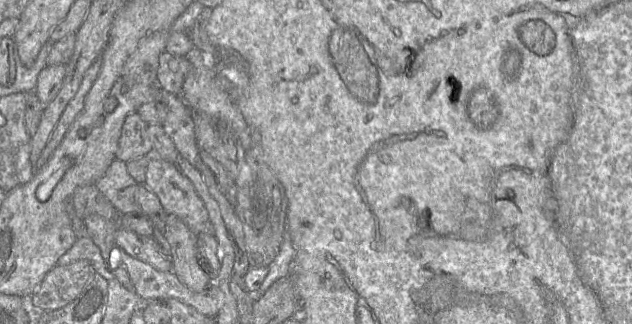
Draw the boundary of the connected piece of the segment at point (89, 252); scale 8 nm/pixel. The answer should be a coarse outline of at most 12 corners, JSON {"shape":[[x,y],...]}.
{"shape":[[88,236],[77,239],[57,261],[67,265],[88,260],[108,281],[115,278],[99,247]]}

